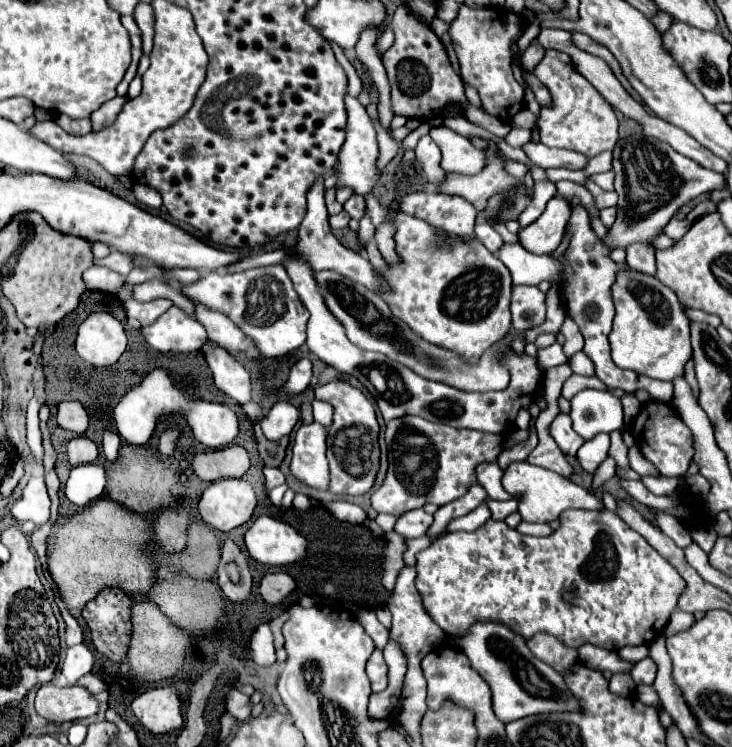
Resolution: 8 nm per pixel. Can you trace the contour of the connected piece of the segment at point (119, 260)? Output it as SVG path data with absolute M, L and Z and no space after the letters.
M112 251L110 255L106 255L104 259L96 259L94 257L94 265L102 265L102 267L108 267L120 275L128 275L132 271L132 263L128 261L128 257L124 257L124 253L120 251Z

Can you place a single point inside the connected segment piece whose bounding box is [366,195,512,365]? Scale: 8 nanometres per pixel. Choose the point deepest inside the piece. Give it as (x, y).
(453, 293)

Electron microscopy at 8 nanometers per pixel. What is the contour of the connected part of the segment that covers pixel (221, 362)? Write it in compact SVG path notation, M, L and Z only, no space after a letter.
M220 349L206 353L206 363L213 374L216 387L238 404L243 405L252 399L249 373L232 358L226 357Z

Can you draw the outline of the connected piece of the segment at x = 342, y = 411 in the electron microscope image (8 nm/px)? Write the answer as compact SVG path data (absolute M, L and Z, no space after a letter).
M334 381L314 387L314 398L329 402L334 408L332 427L328 431L328 465L330 465L330 491L334 495L364 495L372 489L378 467L380 447L376 413L372 403L360 389L345 381Z

